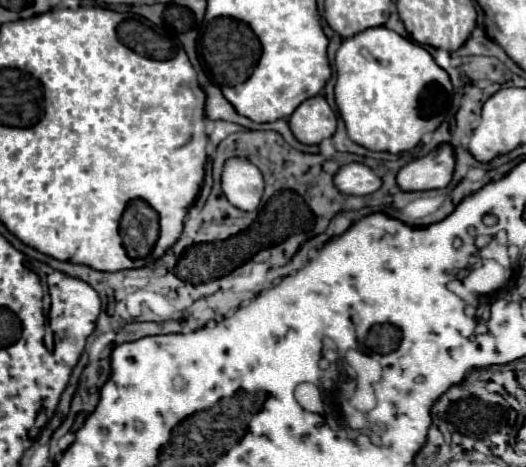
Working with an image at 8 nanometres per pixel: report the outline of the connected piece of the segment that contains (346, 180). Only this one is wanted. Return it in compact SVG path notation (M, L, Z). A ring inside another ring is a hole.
M360 162L342 166L334 176L334 182L338 190L342 190L344 194L358 194L358 196L372 194L382 186L382 178L372 168Z

